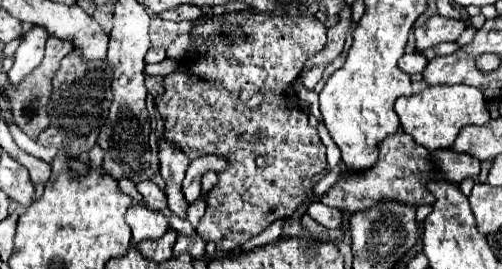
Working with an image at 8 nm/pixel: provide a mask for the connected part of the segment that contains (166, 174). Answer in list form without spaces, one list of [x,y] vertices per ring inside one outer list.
[[[160,139],[160,175],[166,181],[168,209],[180,219],[186,219],[186,209],[188,209],[188,203],[182,195],[182,179],[186,169],[188,169],[188,157],[178,147],[166,143],[166,139]]]

